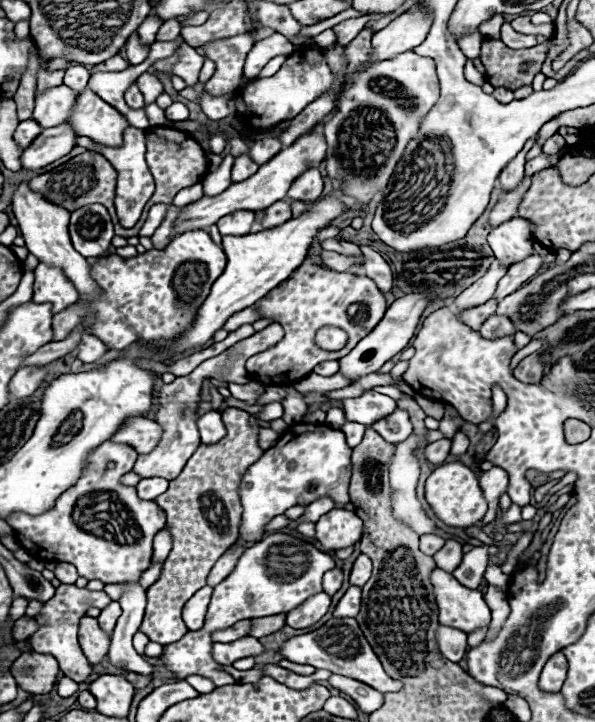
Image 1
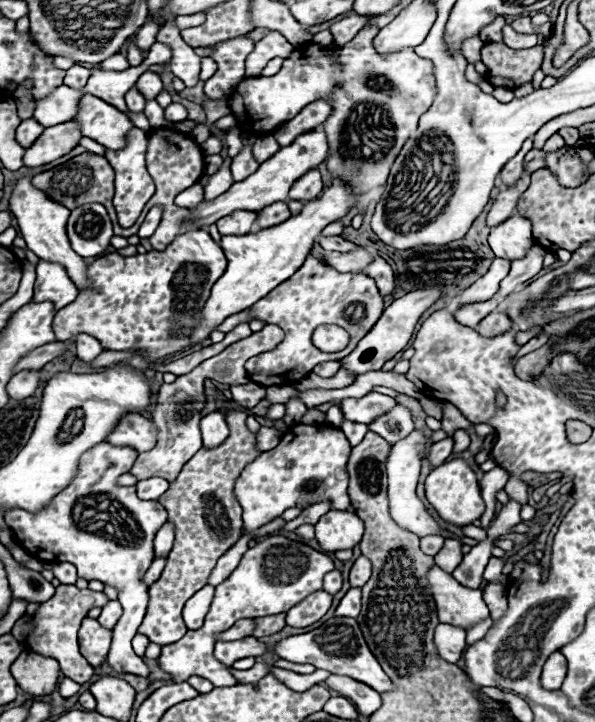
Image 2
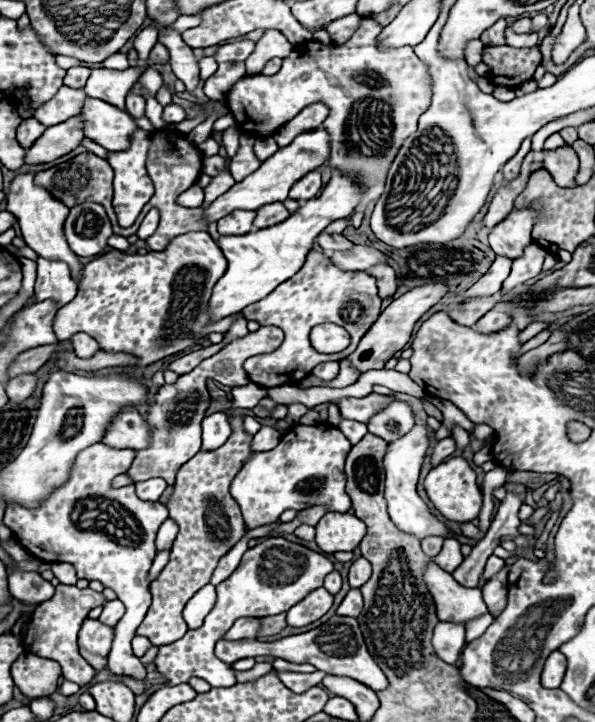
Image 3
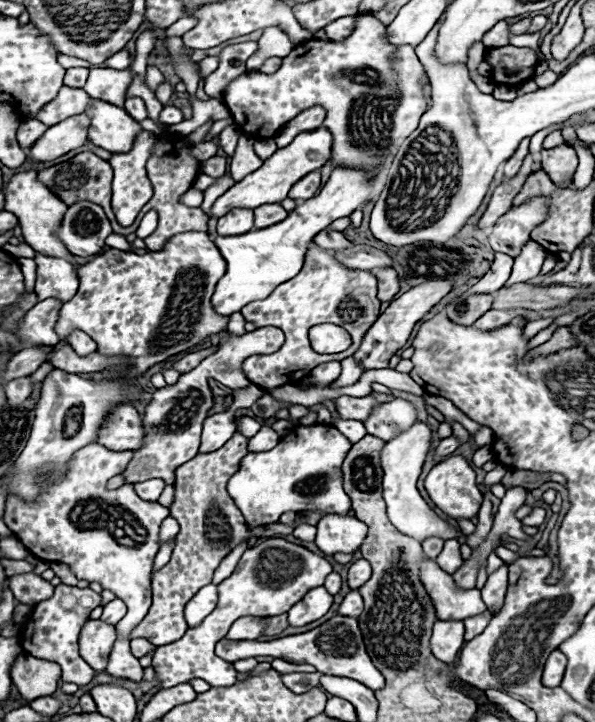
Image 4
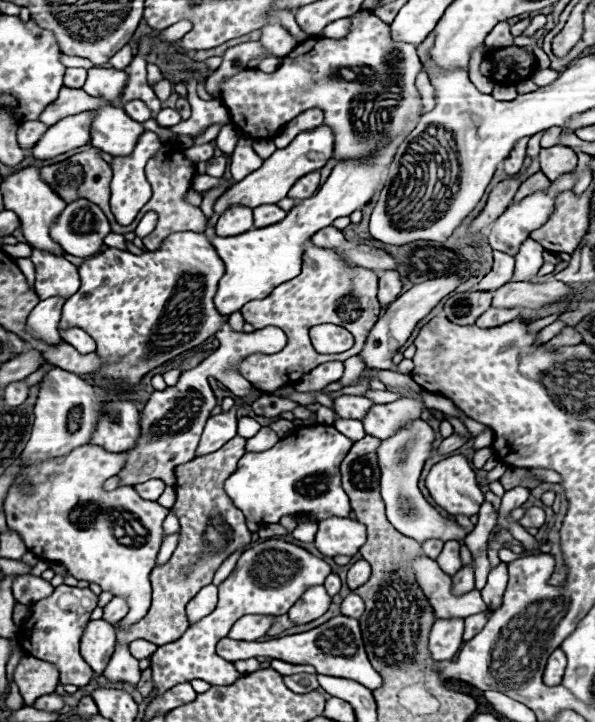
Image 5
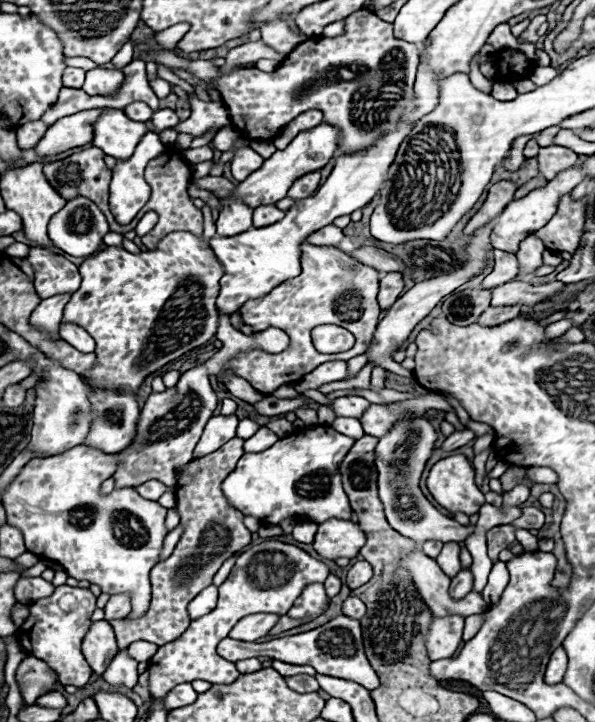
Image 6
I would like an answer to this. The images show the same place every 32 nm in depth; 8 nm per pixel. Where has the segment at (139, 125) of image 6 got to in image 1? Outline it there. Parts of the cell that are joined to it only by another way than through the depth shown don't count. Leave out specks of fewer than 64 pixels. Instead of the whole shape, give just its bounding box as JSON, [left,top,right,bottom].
[66,90,128,148]

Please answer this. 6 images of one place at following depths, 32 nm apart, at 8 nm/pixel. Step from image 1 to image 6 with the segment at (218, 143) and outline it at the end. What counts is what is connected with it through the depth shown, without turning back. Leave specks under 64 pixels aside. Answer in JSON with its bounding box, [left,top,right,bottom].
[182,146,212,164]

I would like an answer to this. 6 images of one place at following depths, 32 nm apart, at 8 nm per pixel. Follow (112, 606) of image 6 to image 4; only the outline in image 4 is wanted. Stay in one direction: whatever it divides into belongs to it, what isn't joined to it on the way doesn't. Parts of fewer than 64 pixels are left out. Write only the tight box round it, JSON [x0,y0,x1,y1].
[100,598,126,626]

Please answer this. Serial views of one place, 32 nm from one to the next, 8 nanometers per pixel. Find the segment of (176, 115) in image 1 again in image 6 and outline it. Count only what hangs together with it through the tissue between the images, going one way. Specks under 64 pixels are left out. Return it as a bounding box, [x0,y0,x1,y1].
[150,108,180,134]

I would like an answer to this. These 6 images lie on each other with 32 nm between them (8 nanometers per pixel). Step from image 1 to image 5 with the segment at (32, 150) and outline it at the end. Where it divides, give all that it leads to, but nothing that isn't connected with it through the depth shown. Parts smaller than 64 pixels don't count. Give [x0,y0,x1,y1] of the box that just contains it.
[32,110,94,160]

